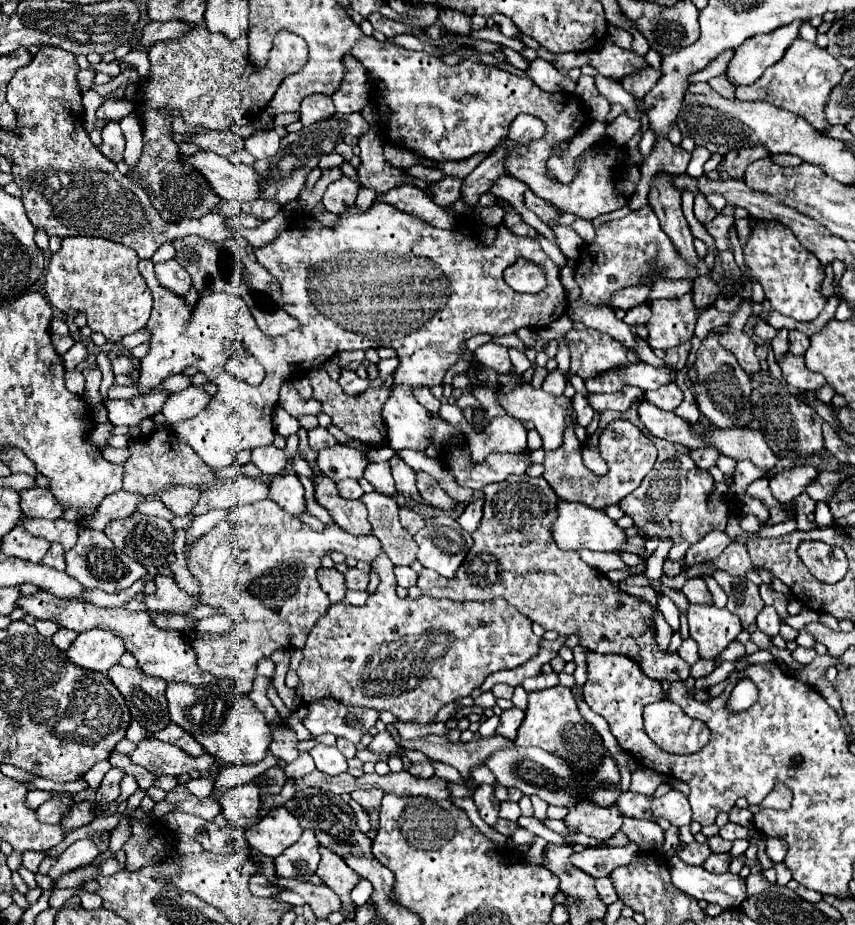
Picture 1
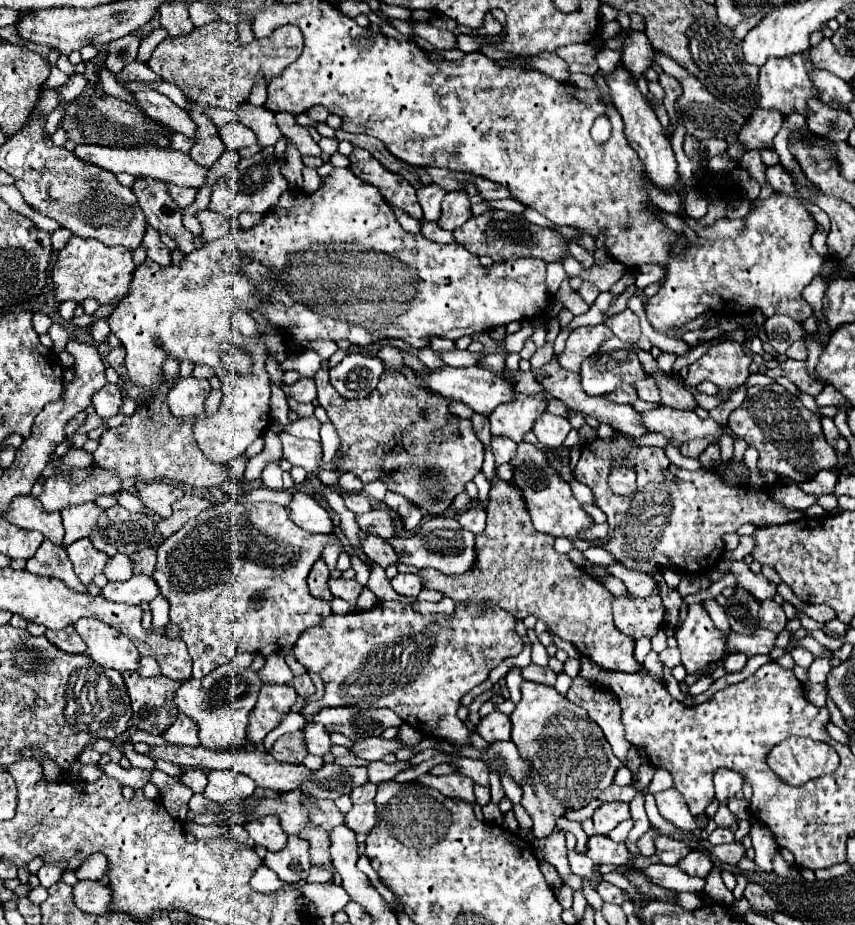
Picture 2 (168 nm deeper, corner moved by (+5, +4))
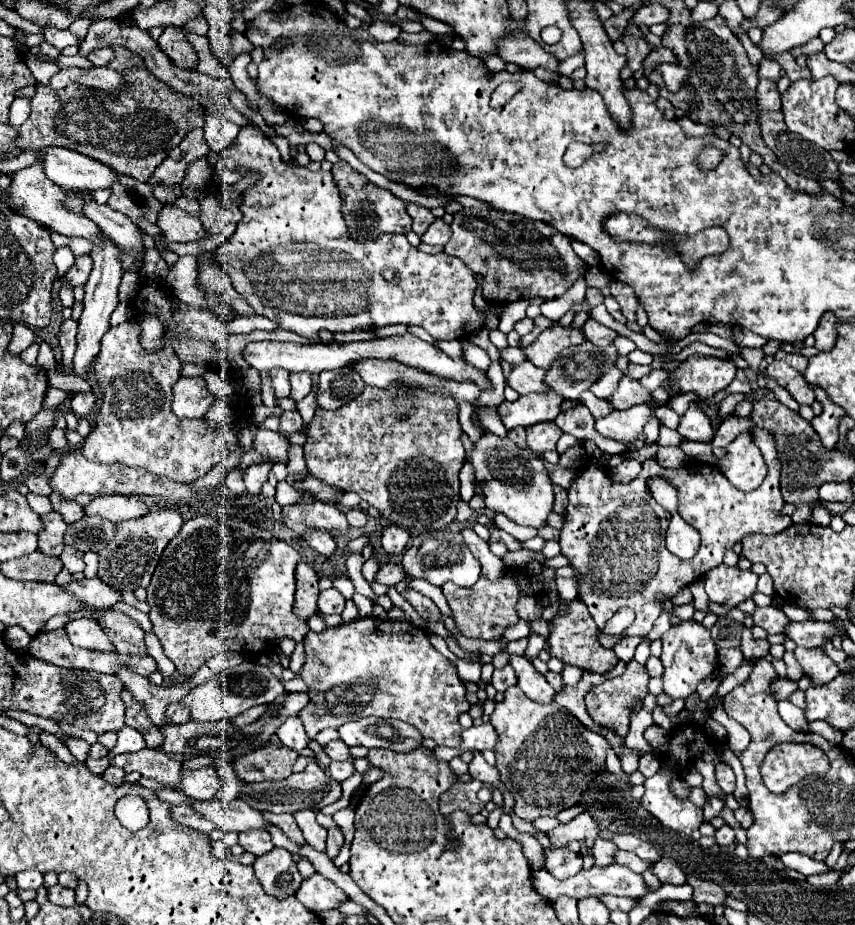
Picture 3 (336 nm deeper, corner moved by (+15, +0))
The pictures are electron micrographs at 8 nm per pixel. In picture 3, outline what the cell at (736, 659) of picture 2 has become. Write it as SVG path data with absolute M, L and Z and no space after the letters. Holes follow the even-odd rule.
M708 678L708 680L702 680L700 684L698 684L698 688L696 688L696 692L700 694L700 700L708 700L714 692L716 692L716 688L718 688L718 680L716 678Z

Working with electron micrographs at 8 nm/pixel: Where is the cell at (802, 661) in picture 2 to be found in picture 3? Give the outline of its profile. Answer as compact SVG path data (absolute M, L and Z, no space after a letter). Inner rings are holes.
M786 652L782 660L786 662L786 674L788 674L788 678L790 680L800 680L804 672L800 672L800 664L796 664L796 658L792 656L792 652Z

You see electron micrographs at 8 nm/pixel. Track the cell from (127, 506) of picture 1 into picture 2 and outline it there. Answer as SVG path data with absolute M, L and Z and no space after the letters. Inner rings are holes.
M88 502L88 504L80 504L80 506L70 506L70 508L64 508L62 512L62 524L64 524L64 542L62 546L70 546L72 542L80 540L80 538L86 538L90 534L90 528L96 524L98 516L102 514L102 510Z

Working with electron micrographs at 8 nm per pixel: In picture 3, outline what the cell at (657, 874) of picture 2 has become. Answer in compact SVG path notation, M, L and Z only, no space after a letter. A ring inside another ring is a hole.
M610 864L610 866L592 866L590 870L582 870L576 876L568 878L568 880L556 880L552 878L546 870L534 872L534 888L536 892L540 892L544 898L548 900L556 900L556 896L570 896L570 898L588 898L588 896L602 896L602 894L614 894L614 896L628 896L628 898L642 898L644 894L648 894L648 886L642 878L642 874L632 872L630 868L624 868L620 864Z

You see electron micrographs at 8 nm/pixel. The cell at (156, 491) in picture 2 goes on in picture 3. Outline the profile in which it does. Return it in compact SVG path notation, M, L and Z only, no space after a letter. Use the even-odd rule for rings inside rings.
M116 494L116 496L96 496L88 506L84 506L84 512L88 516L98 514L118 524L124 520L136 520L140 516L146 516L150 512L150 506L140 496Z

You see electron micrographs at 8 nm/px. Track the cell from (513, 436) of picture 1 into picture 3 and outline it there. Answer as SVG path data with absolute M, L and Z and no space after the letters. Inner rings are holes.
M556 392L526 394L514 402L504 400L498 406L498 416L508 430L518 428L518 426L532 426L538 422L554 420L560 414L562 400L564 398L556 396Z

